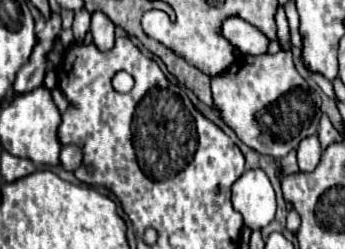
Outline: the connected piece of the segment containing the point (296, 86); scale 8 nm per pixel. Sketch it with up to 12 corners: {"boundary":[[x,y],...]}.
{"boundary":[[292,53],[240,55],[212,107],[250,149],[284,157],[320,111]]}

